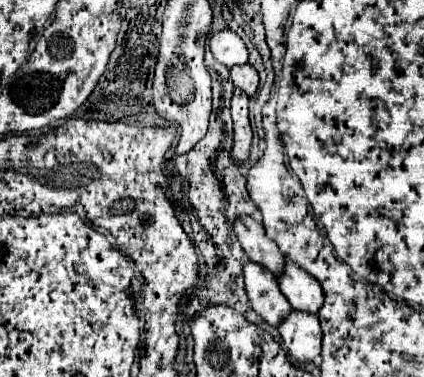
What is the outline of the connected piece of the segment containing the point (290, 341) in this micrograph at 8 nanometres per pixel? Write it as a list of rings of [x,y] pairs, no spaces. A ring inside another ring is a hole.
[[[292,311],[278,327],[288,353],[300,361],[318,361],[322,353],[322,329],[316,315]]]

